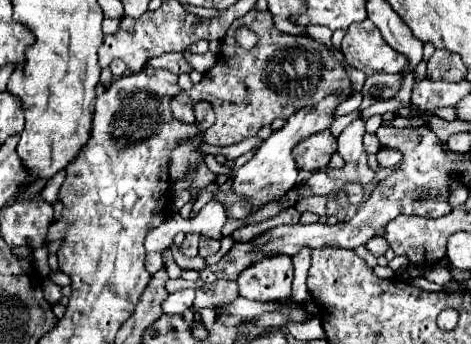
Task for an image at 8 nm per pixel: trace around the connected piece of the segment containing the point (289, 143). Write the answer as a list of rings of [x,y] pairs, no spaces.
[[[336,91],[332,95],[326,95],[318,105],[304,107],[302,111],[296,111],[294,115],[290,115],[286,119],[286,125],[282,129],[274,131],[262,143],[262,147],[256,151],[256,155],[234,173],[234,185],[232,185],[234,191],[248,195],[248,199],[252,199],[252,203],[270,203],[270,201],[278,199],[280,195],[288,193],[296,185],[296,177],[298,177],[298,165],[294,161],[292,149],[300,141],[304,141],[308,135],[316,135],[320,131],[330,129],[330,125],[336,119],[334,113],[336,113],[338,105],[346,99],[348,99],[348,95],[344,95],[342,91]]]

